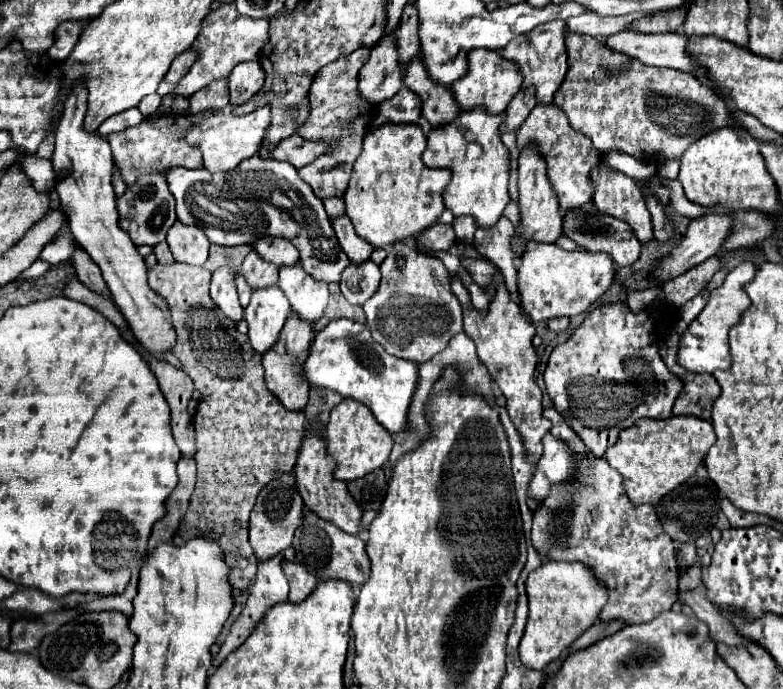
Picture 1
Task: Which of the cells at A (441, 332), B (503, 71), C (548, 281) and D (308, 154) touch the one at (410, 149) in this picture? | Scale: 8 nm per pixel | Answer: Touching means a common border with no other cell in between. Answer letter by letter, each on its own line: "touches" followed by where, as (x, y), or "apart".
A: touches (397, 242)
B: apart
C: apart
D: apart

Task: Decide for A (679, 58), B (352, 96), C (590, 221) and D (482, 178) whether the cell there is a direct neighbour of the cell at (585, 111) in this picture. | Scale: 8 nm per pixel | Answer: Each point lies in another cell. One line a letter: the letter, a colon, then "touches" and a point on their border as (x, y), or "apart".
A: touches (650, 64)
B: apart
C: apart
D: apart

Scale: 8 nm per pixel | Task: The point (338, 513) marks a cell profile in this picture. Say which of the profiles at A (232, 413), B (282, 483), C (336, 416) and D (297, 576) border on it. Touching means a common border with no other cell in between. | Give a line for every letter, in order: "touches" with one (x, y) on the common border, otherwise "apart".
A: touches (297, 451)
B: touches (298, 491)
C: touches (332, 459)
D: apart

